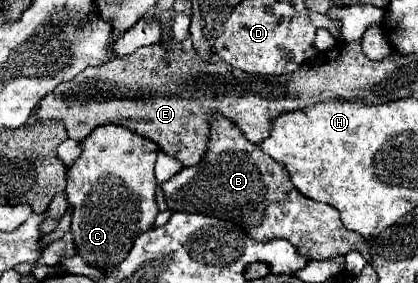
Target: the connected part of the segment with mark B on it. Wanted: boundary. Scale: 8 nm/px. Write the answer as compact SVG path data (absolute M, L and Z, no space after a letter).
M222 115L214 117L210 147L204 159L194 167L184 167L172 179L164 181L160 189L164 191L170 211L204 213L232 221L254 241L286 239L306 259L322 261L356 249L370 261L368 241L362 235L348 231L332 205L300 195L284 167L262 153L258 145L250 143L240 129L236 129L236 125Z

